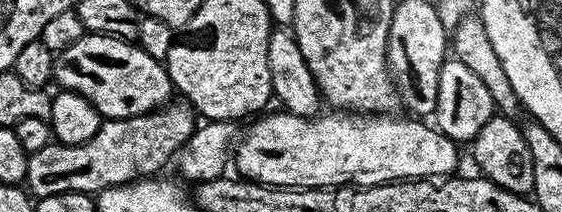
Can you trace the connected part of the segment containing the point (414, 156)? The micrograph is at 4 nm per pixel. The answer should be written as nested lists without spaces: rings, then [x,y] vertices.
[[[278,112],[279,114],[267,114],[256,117],[255,122],[243,134],[243,139],[238,139],[237,145],[233,150],[233,166],[236,166],[238,173],[242,177],[247,178],[250,182],[260,182],[266,186],[334,186],[342,188],[348,184],[358,188],[360,186],[376,186],[377,184],[385,184],[386,182],[402,182],[412,178],[441,178],[451,176],[456,173],[455,165],[459,162],[460,147],[451,138],[439,131],[434,125],[428,124],[423,120],[412,120],[410,117],[399,118],[400,116],[392,116],[389,114],[352,114],[350,112],[326,112],[320,113],[313,118],[302,118],[296,114],[288,114],[286,112]]]

